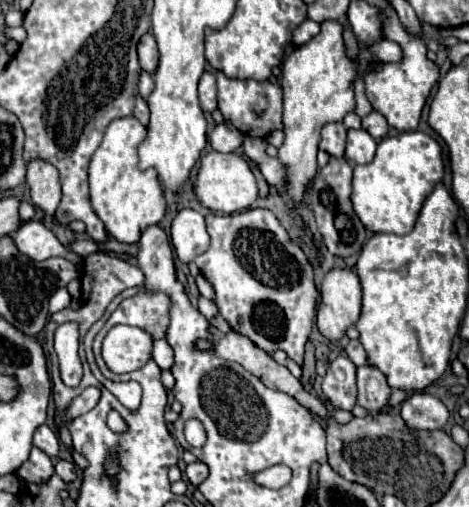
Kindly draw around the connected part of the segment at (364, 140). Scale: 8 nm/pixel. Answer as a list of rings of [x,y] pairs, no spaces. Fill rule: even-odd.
[[[350,129],[348,131],[344,155],[352,165],[370,163],[374,159],[374,151],[376,151],[376,141],[364,129],[358,129],[358,131]]]

